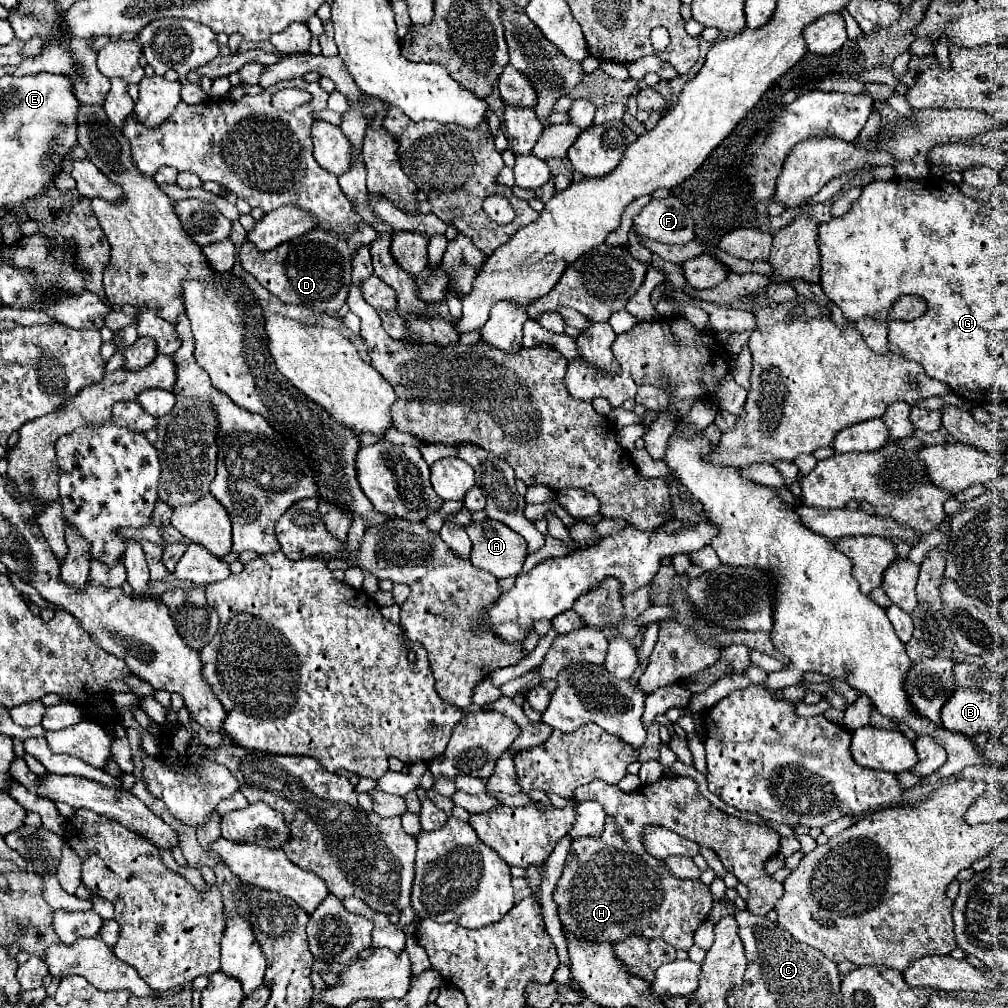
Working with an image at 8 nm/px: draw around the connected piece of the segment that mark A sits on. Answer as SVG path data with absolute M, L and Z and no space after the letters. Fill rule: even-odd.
M483 520L483 522L471 522L467 526L467 534L473 542L471 550L471 564L479 570L491 572L495 578L509 578L517 576L523 568L523 562L527 558L527 542L523 536L513 532L509 526L497 520Z

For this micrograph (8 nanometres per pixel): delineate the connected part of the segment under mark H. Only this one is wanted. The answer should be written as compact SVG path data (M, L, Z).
M687 776L659 778L655 784L643 786L629 794L621 792L617 786L605 784L601 780L593 780L589 784L579 786L573 792L573 800L575 802L595 800L605 808L605 814L607 814L605 830L599 836L583 836L583 838L573 840L569 856L565 860L563 874L553 892L553 902L557 904L557 914L559 914L559 920L565 932L573 934L579 940L613 944L627 936L643 936L647 940L661 938L667 944L671 944L675 950L689 950L693 946L693 932L707 920L709 910L713 906L713 894L709 892L709 886L705 886L701 880L675 878L663 860L655 860L655 856L645 852L643 830L647 826L671 828L679 836L701 844L700 847L715 850L723 866L727 866L727 870L735 874L737 880L749 888L747 906L751 914L765 916L769 910L775 908L775 902L783 896L783 884L771 880L771 876L763 872L765 860L779 852L779 840L781 840L779 834L767 826L759 826L755 822L747 822L747 820L741 820L741 818L735 818L731 814L717 810L699 792L697 782L693 778L687 778Z

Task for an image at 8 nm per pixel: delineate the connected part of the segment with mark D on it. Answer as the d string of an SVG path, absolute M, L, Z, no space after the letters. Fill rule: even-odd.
M365 222L349 240L335 238L331 232L313 230L269 252L259 252L251 246L251 242L245 242L239 250L239 262L245 272L253 274L263 288L267 288L273 296L281 298L283 302L305 306L315 312L337 314L339 308L347 302L347 292L351 286L351 256L355 254L355 248L371 244L375 238L375 230L369 228Z

